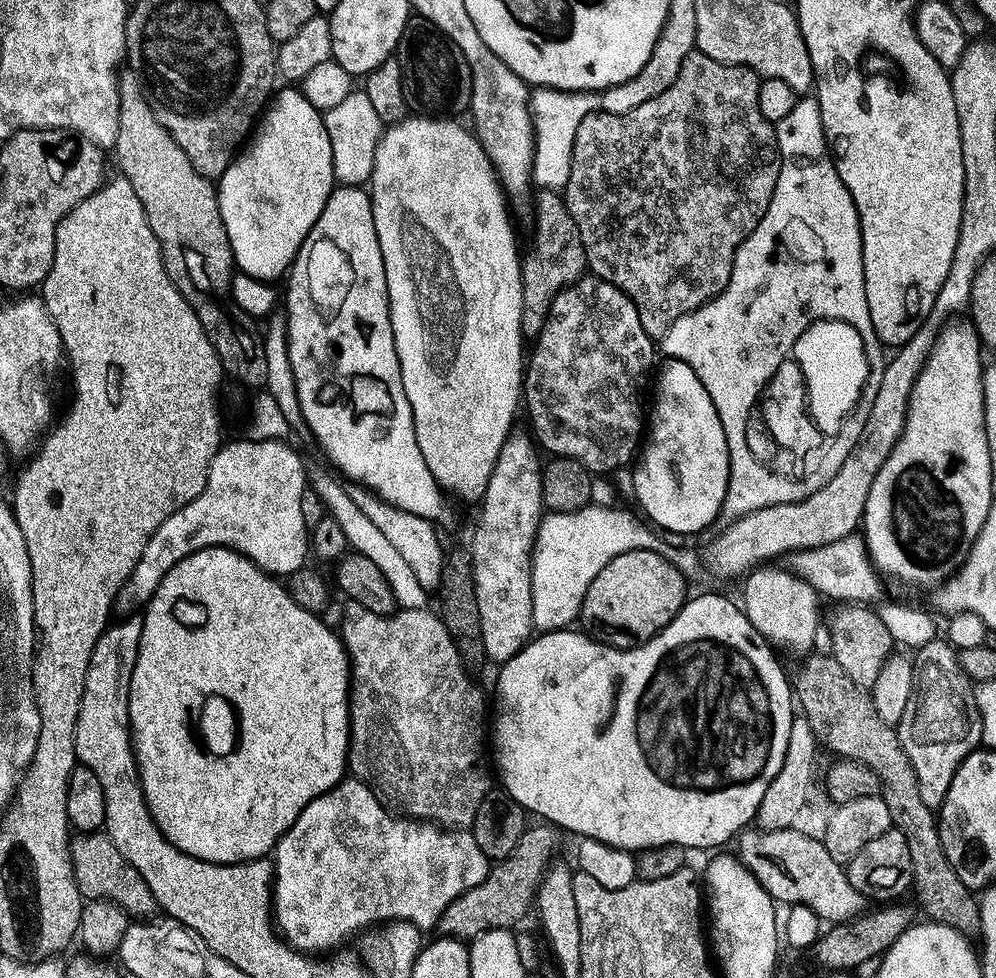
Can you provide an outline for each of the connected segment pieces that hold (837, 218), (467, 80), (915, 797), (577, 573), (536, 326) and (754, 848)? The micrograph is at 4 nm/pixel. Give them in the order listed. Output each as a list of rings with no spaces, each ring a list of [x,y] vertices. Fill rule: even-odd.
[[[814,98],[797,99],[790,114],[776,122],[774,127],[780,147],[780,173],[762,222],[758,222],[742,246],[738,246],[724,291],[702,305],[697,312],[678,318],[662,341],[663,355],[665,352],[681,360],[694,377],[695,387],[710,394],[710,400],[722,422],[727,444],[732,446],[744,446],[749,441],[746,430],[752,408],[757,407],[763,390],[769,385],[779,364],[790,356],[796,339],[809,324],[816,320],[852,320],[852,326],[865,344],[872,344],[872,348],[876,348],[880,341],[870,322],[870,306],[866,306],[860,219],[850,198],[850,190],[842,182],[832,161],[832,153],[828,151],[828,139],[824,137],[818,102]]]
[[[415,14],[409,15],[408,25],[404,28],[404,33],[400,35],[400,41],[396,43],[394,57],[401,67],[402,90],[405,92],[405,102],[413,113],[434,116],[437,118],[456,118],[459,112],[467,113],[472,106],[472,79],[470,78],[470,66],[425,16]]]
[[[812,654],[800,668],[800,673],[794,676],[794,696],[802,707],[802,714],[807,717],[810,726],[814,730],[817,741],[824,744],[832,752],[840,752],[841,757],[857,760],[865,764],[877,775],[882,785],[882,797],[890,810],[892,828],[900,832],[906,838],[906,846],[910,846],[910,858],[912,859],[912,882],[916,896],[924,907],[924,912],[929,921],[945,924],[954,930],[965,934],[976,934],[980,931],[980,905],[973,889],[967,888],[954,874],[954,866],[946,858],[946,850],[942,850],[942,838],[940,837],[940,825],[937,813],[926,802],[922,802],[922,794],[918,791],[918,778],[910,758],[906,758],[906,750],[902,750],[902,742],[898,738],[896,728],[891,723],[884,721],[871,695],[865,689],[860,688],[846,674],[846,670],[830,654],[816,656]]]
[[[596,502],[577,512],[548,512],[541,519],[536,532],[536,547],[532,550],[532,623],[537,629],[567,629],[571,625],[568,623],[580,615],[580,607],[590,582],[594,582],[602,566],[606,566],[606,562],[618,554],[626,554],[626,550],[654,550],[663,556],[669,555],[670,547],[665,537],[637,516],[624,508],[603,508]]]
[[[544,190],[539,194],[541,196],[536,200],[536,233],[532,236],[532,252],[523,253],[520,270],[524,279],[524,313],[520,331],[528,338],[539,336],[552,299],[568,284],[573,284],[585,275],[588,266],[578,226],[574,226],[574,218],[570,218],[563,195],[556,190]]]
[[[800,826],[765,832],[745,830],[738,837],[738,859],[765,888],[773,901],[785,906],[811,908],[813,914],[829,925],[844,924],[869,911],[870,901],[850,887],[845,865],[834,862],[823,839],[803,832]]]

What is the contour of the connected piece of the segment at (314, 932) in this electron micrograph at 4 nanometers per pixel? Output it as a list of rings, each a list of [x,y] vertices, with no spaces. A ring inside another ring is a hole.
[[[345,778],[308,803],[276,843],[272,881],[274,924],[291,948],[305,954],[320,954],[323,948],[339,949],[343,940],[351,941],[357,934],[390,920],[408,920],[415,928],[432,930],[440,921],[442,910],[454,898],[478,886],[489,867],[490,862],[478,850],[471,831],[401,818],[389,811],[367,784]]]

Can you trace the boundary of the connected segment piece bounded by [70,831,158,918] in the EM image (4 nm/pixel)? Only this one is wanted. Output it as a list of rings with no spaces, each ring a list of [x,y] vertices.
[[[103,831],[73,835],[70,847],[74,882],[85,901],[109,900],[132,918],[152,918],[157,915],[156,899],[154,894],[150,894],[142,874],[138,874],[138,870],[134,870],[134,866],[122,858],[118,846],[114,846],[114,842]]]

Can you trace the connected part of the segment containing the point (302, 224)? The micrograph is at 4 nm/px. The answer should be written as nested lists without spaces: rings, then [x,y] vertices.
[[[284,87],[288,88],[281,92],[279,89],[271,97],[246,147],[233,159],[218,181],[220,213],[230,238],[235,267],[247,276],[269,282],[276,282],[280,275],[281,279],[291,269],[298,250],[310,234],[314,222],[318,222],[318,214],[322,214],[334,187],[330,134],[326,134],[322,112],[310,104],[299,87]]]

